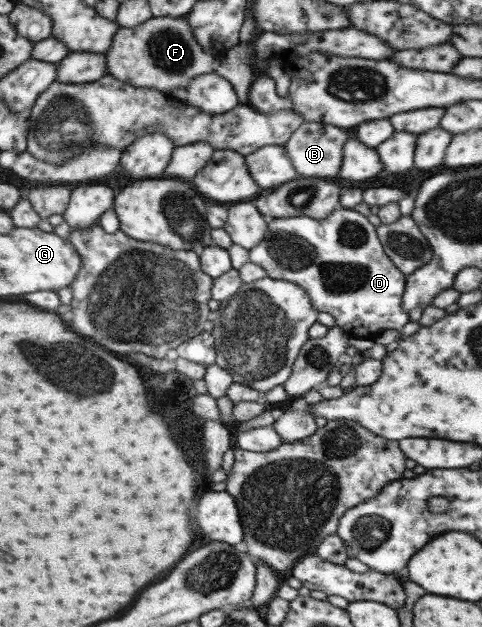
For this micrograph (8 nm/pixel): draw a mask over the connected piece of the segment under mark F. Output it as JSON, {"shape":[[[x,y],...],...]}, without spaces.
{"shape":[[[153,17],[137,28],[121,27],[107,52],[110,74],[141,88],[169,93],[187,86],[195,77],[213,73],[216,55],[205,51],[185,17]]]}

